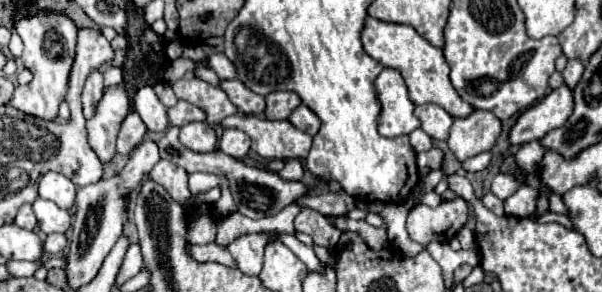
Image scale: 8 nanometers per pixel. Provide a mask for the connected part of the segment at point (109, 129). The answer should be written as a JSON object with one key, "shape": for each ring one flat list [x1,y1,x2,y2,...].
{"shape":[[122,85,104,87,104,95,96,105,94,115,86,121,88,141,100,161,110,161,116,153,116,135,120,123,128,115,130,103]]}

